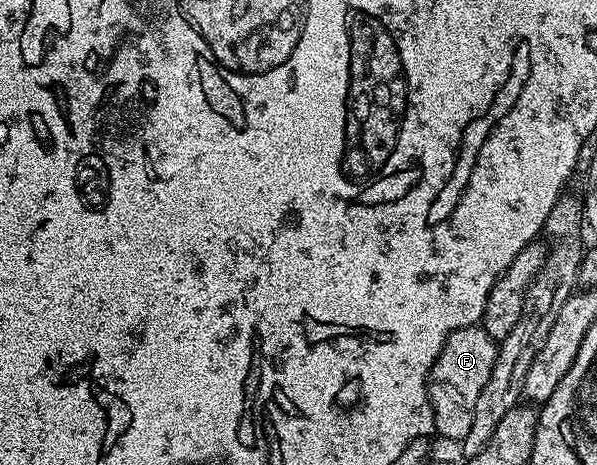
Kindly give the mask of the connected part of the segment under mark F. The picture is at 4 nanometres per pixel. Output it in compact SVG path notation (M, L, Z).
M480 325L456 329L456 333L446 338L445 345L440 349L440 357L436 357L430 377L426 380L426 392L434 410L434 430L439 436L442 434L444 438L454 441L468 437L468 429L472 429L472 417L476 414L476 401L480 398L484 385L488 385L492 377L497 356L498 343L492 337L488 337L488 333Z

